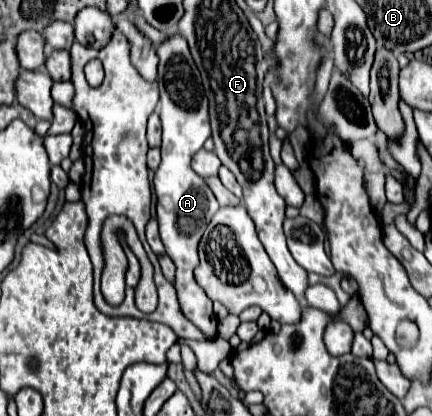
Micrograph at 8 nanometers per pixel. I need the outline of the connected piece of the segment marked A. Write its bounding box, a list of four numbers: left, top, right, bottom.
[154,35,218,335]

